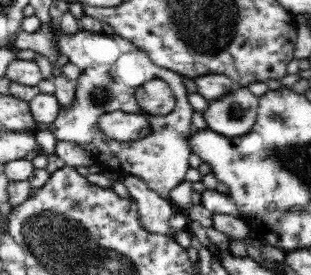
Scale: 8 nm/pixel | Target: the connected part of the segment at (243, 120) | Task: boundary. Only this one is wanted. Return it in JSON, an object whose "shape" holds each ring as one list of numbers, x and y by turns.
{"shape":[[240,86,236,92,210,101,210,108,204,117,214,132,228,138,239,137,253,129,258,116,258,104,259,97,248,87]]}

